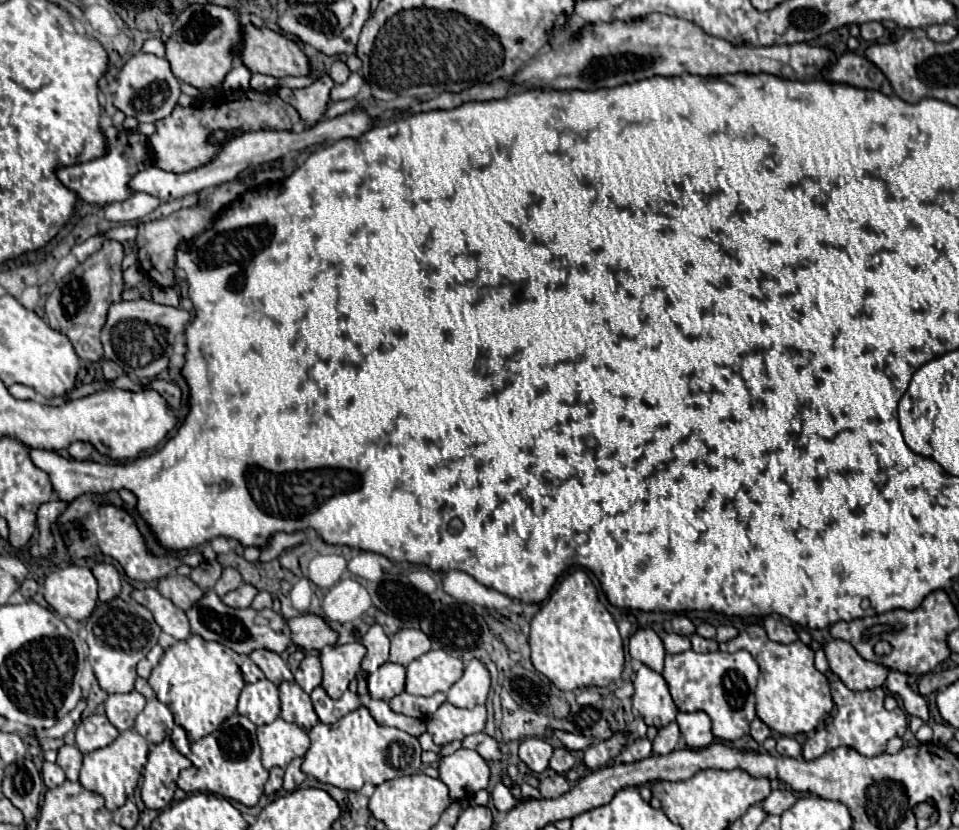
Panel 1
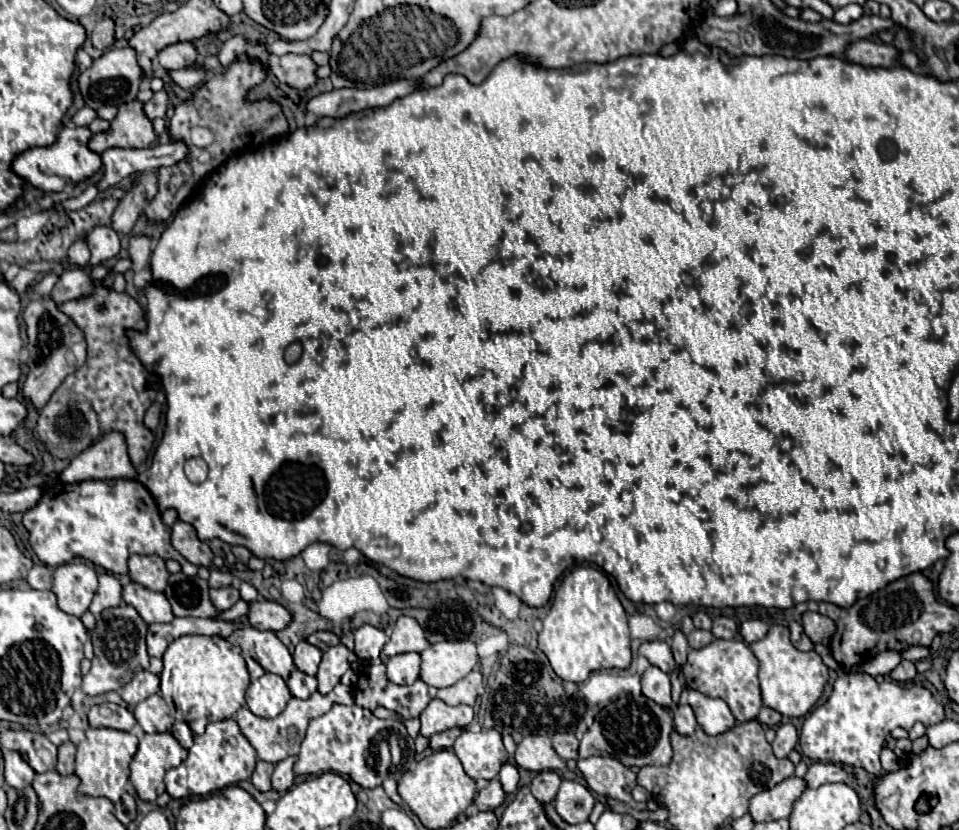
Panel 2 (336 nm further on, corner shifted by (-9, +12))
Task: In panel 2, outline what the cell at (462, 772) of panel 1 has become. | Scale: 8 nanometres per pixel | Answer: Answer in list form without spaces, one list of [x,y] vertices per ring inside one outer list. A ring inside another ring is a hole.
[[[464,730],[456,738],[452,750],[460,758],[466,774],[474,780],[496,778],[500,766],[508,760],[502,736],[496,730],[482,730],[478,734]]]

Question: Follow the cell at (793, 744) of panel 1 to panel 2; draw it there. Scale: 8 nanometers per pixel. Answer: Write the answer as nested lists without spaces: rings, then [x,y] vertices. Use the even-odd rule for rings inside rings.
[[[780,724],[776,730],[776,738],[772,742],[774,754],[778,758],[786,758],[794,750],[796,742],[798,742],[798,732],[796,732],[794,724]]]

